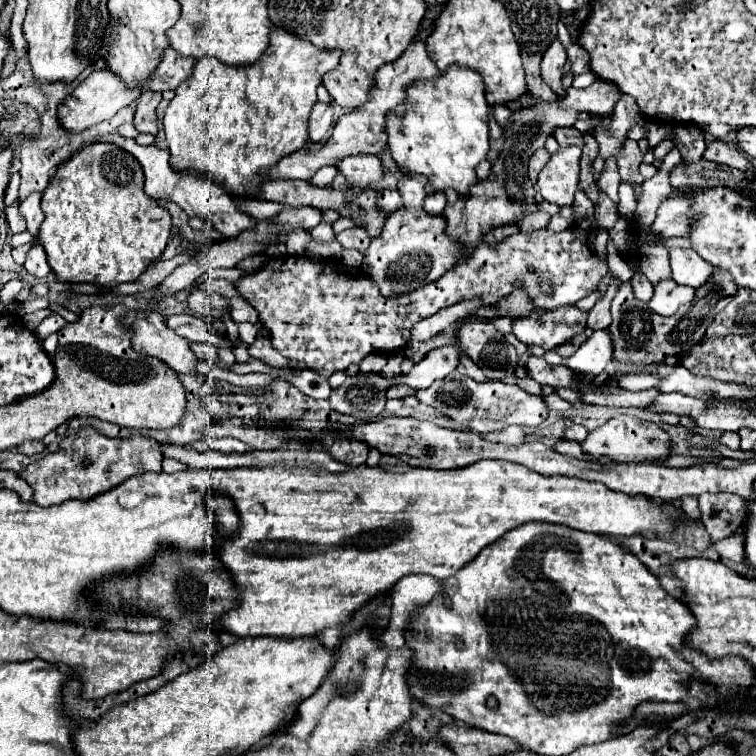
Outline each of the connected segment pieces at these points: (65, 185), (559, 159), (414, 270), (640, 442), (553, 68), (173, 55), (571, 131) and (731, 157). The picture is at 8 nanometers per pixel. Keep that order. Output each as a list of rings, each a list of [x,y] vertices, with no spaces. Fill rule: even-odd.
[[[96,142],[62,162],[42,194],[42,210],[46,218],[40,226],[38,238],[46,250],[48,264],[60,282],[92,282],[100,286],[134,282],[148,264],[164,252],[172,230],[168,210],[158,206],[158,202],[144,192],[142,166],[116,144]]]
[[[578,146],[560,148],[538,176],[538,190],[544,200],[558,206],[568,206],[574,202],[574,192],[578,188],[580,174],[580,154]]]
[[[400,208],[386,218],[382,238],[372,240],[364,254],[362,270],[378,284],[382,294],[404,294],[426,286],[454,268],[464,258],[462,246],[446,234],[444,214],[428,214],[424,208]]]
[[[616,416],[614,420],[606,422],[602,428],[592,430],[582,440],[584,454],[588,454],[592,458],[608,456],[616,462],[656,462],[670,454],[668,448],[670,448],[668,434],[660,426],[656,426],[654,422],[642,422],[642,420],[628,418],[628,416]]]
[[[554,40],[550,44],[550,48],[546,50],[546,54],[544,54],[540,68],[542,68],[544,82],[552,88],[552,92],[558,96],[558,100],[566,98],[566,88],[562,86],[564,62],[566,62],[566,50],[558,40]]]
[[[166,48],[160,66],[150,76],[148,88],[150,90],[158,90],[158,92],[164,92],[164,90],[170,90],[170,88],[178,88],[188,78],[188,74],[192,72],[194,62],[196,62],[194,58],[180,56],[174,48]]]
[[[556,128],[554,130],[554,138],[560,146],[568,146],[568,144],[576,144],[576,140],[582,146],[582,132],[578,132],[576,128]]]
[[[722,140],[708,142],[708,146],[704,150],[704,158],[710,160],[710,162],[718,162],[718,164],[738,168],[738,170],[750,168],[750,162],[746,160],[746,156],[740,150],[736,150],[734,146],[730,146],[728,142],[722,142]]]

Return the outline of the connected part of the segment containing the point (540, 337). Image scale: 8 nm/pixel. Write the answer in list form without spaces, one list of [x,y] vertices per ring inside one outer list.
[[[576,306],[558,308],[546,314],[528,314],[514,320],[514,336],[526,346],[542,346],[544,350],[554,350],[556,346],[568,342],[572,336],[584,332],[588,312]]]

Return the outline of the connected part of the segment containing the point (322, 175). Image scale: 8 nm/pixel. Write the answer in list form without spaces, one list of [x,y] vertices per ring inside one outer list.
[[[338,164],[326,165],[319,170],[310,180],[313,186],[328,188],[331,185],[334,177],[338,173]]]

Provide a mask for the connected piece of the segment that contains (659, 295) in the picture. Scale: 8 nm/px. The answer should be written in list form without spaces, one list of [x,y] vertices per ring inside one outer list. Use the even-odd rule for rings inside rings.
[[[672,278],[654,284],[654,296],[648,302],[648,308],[660,316],[674,314],[682,304],[692,302],[694,288],[676,284]]]

